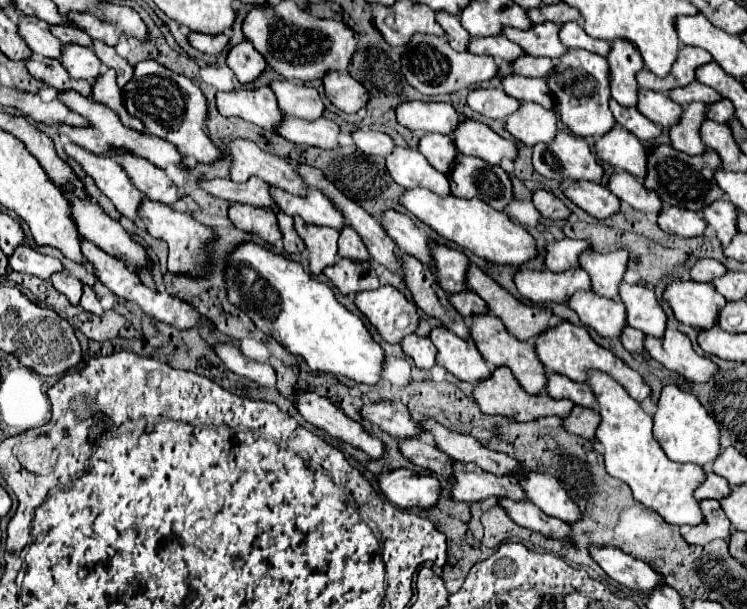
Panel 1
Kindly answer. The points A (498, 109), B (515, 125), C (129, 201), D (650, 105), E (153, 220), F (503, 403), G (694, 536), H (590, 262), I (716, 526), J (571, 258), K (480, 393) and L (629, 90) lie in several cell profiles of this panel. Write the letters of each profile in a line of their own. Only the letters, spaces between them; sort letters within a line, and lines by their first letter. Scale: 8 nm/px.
A
B
C
D
E
F K
G I
H
J
L

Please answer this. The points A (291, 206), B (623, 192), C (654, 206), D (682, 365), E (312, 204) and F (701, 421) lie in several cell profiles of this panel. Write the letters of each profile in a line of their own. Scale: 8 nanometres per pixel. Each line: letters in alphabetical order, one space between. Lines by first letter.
A E
B C
D
F

